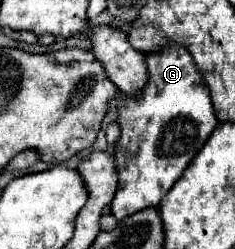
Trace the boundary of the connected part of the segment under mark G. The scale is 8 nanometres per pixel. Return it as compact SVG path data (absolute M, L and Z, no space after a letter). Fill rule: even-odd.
M169 45L167 49L161 49L155 55L147 55L147 67L149 67L149 83L145 85L143 93L139 97L127 97L125 107L119 113L121 139L115 143L119 187L111 201L111 213L117 221L121 221L127 215L133 215L137 211L143 211L147 207L157 207L159 201L163 199L163 195L183 175L185 167L199 153L199 149L205 145L211 131L219 123L215 119L215 109L211 105L207 85L203 83L203 77L199 75L199 71L185 47Z

